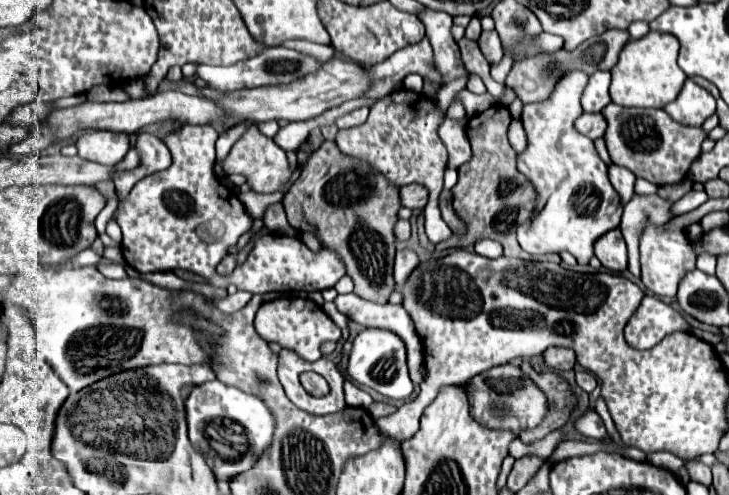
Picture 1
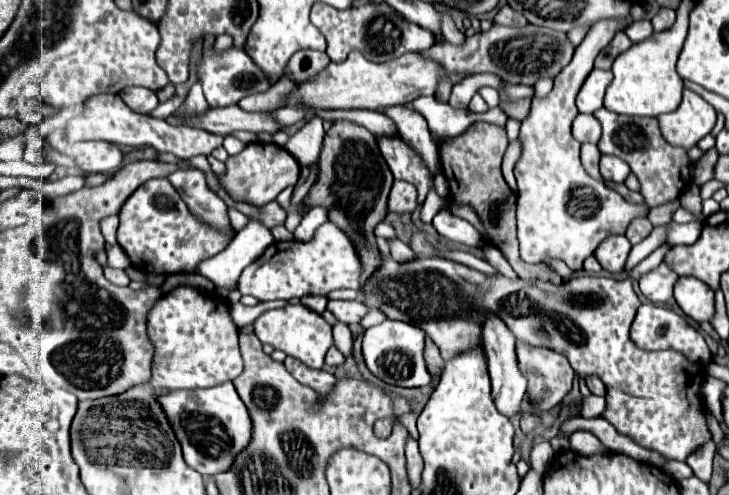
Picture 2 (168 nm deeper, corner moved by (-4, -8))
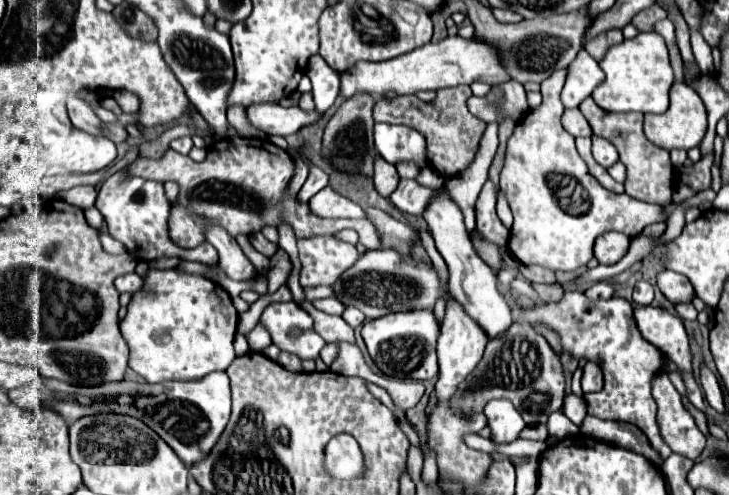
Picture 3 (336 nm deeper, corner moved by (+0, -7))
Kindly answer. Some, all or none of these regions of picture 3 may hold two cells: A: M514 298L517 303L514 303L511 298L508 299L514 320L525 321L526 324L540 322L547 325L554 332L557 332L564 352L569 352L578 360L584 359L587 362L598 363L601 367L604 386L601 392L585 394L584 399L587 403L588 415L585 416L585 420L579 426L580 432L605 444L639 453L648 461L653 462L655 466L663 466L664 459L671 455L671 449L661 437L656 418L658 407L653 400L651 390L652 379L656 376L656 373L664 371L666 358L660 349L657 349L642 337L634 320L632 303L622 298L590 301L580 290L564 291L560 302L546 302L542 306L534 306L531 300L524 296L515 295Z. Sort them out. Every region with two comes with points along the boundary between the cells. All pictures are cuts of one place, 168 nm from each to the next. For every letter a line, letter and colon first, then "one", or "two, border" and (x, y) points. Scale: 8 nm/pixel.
A: two, border (588, 414), (601, 419), (625, 421), (634, 424), (645, 435), (650, 446), (664, 458)

